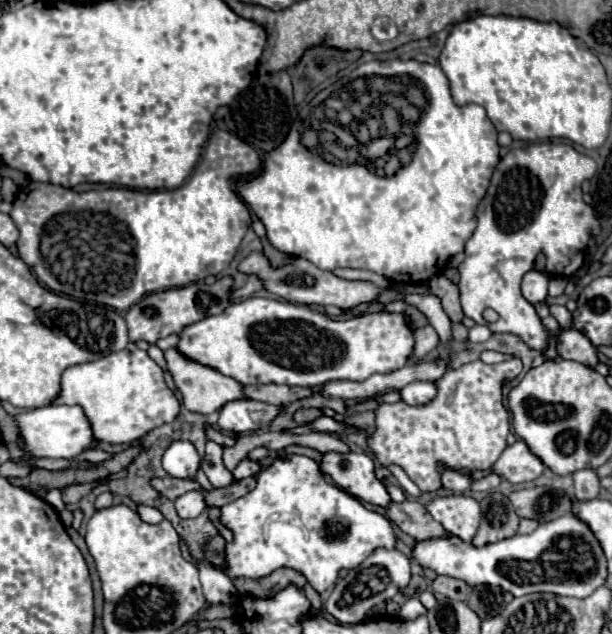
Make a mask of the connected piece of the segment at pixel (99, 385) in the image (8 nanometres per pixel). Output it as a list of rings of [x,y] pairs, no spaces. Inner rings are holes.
[[[133,342],[95,362],[67,368],[61,374],[61,390],[53,404],[81,406],[93,430],[93,438],[107,444],[127,444],[143,438],[153,428],[173,422],[181,406],[173,390],[165,384],[163,370]]]

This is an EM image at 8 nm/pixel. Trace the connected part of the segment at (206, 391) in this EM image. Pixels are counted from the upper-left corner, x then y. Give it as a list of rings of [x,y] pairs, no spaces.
[[[175,348],[167,350],[165,352],[165,358],[167,358],[167,366],[169,366],[169,372],[173,374],[173,380],[177,384],[177,388],[181,390],[183,394],[183,402],[185,402],[185,408],[191,410],[191,412],[199,412],[199,414],[211,414],[211,412],[217,412],[221,410],[227,402],[231,400],[243,400],[247,398],[243,394],[243,384],[235,382],[235,378],[227,378],[223,374],[219,374],[217,370],[213,368],[207,368],[203,364],[197,364],[193,360],[187,360],[185,356],[181,356]]]

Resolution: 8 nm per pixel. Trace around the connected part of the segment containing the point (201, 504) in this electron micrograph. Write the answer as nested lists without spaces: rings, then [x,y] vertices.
[[[187,492],[175,500],[175,510],[179,518],[197,518],[205,510],[205,500],[199,492]]]

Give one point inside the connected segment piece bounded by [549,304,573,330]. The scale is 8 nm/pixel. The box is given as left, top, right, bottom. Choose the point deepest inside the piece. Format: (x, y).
(563, 316)

